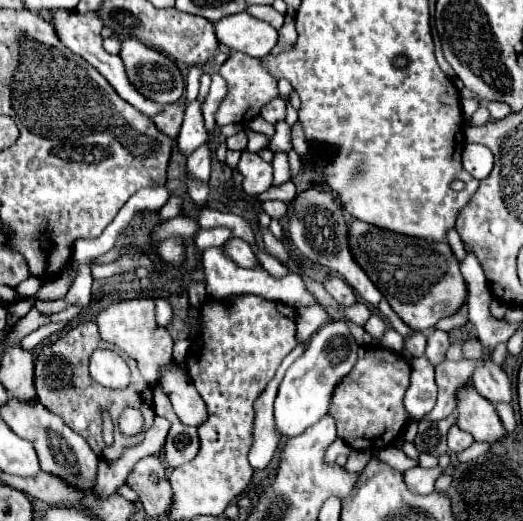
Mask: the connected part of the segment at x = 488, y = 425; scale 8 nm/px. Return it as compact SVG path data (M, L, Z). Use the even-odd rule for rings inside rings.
M462 386L456 392L456 424L474 436L474 440L496 442L506 434L496 408L482 398L474 386Z

